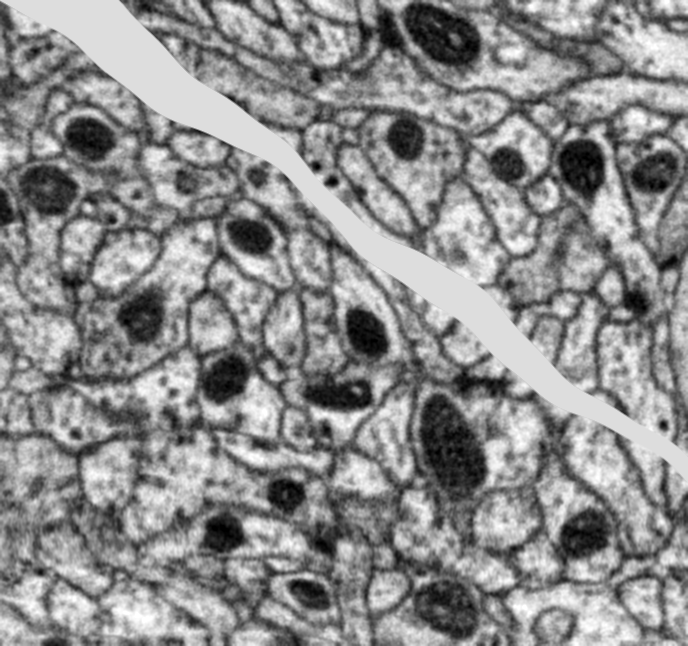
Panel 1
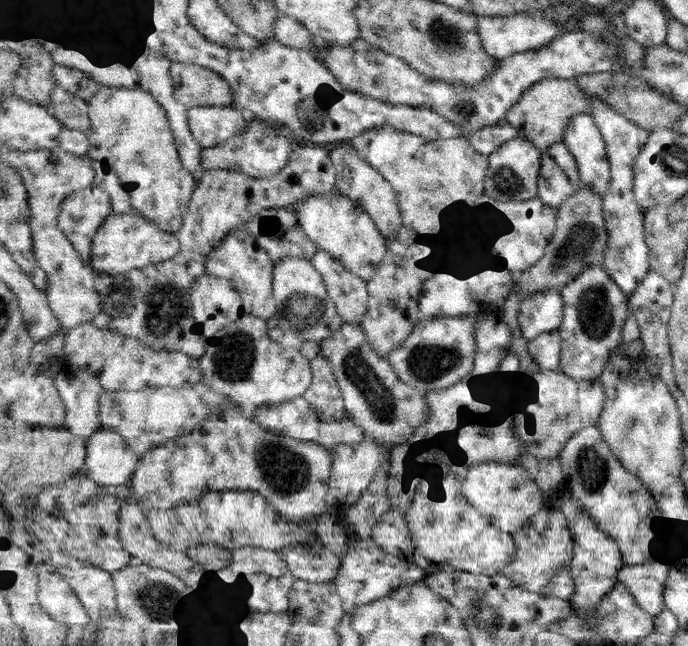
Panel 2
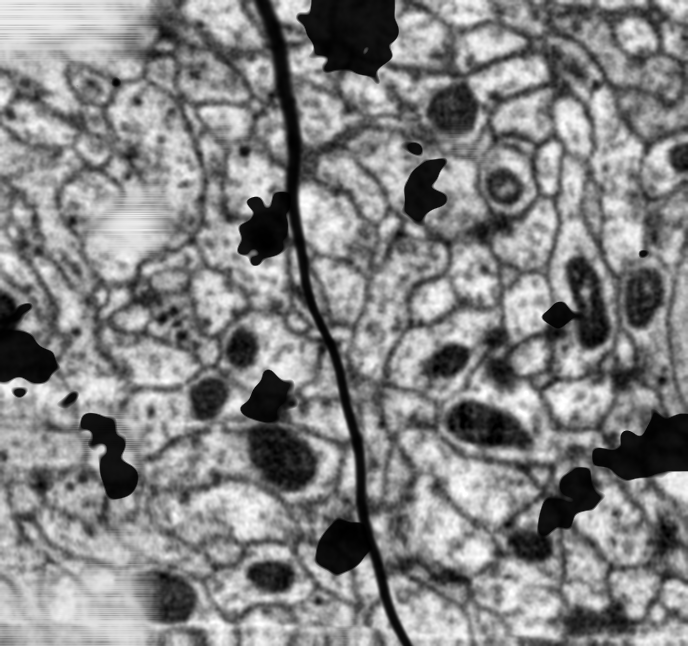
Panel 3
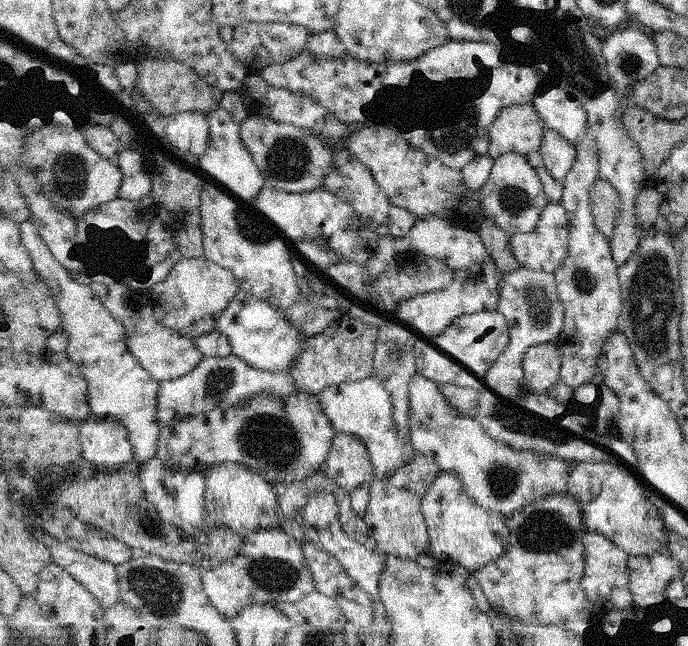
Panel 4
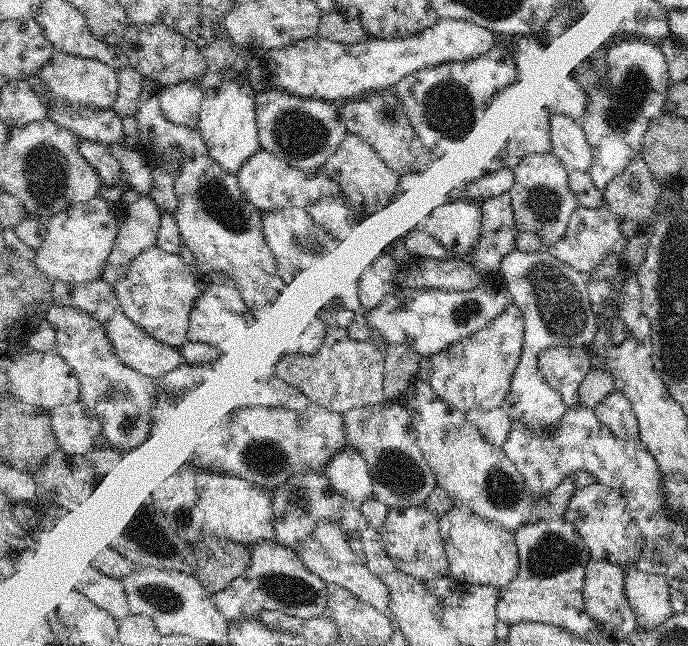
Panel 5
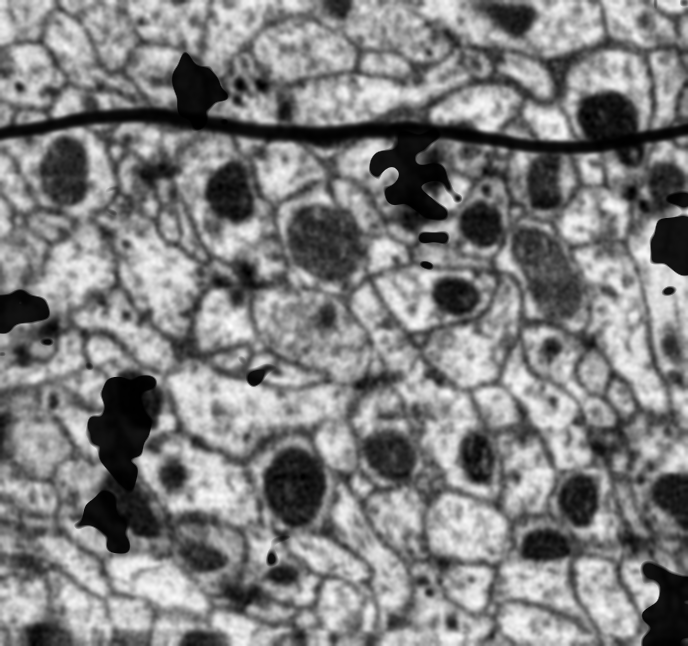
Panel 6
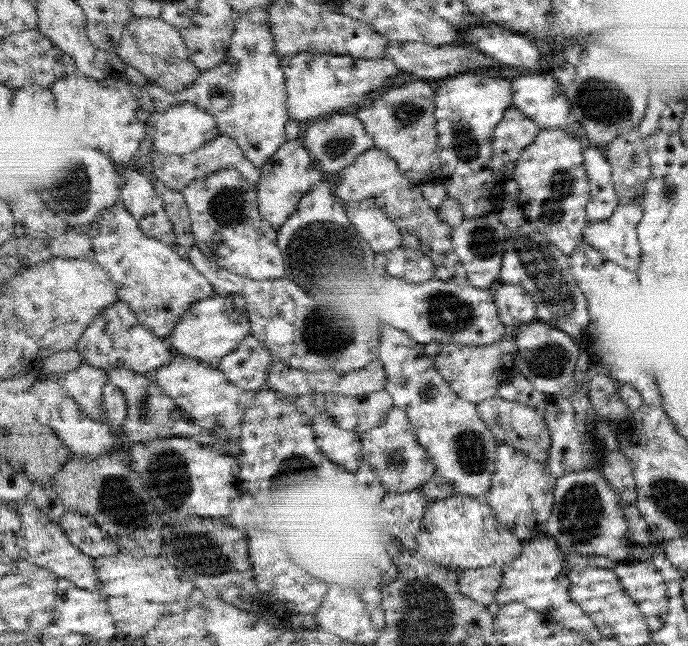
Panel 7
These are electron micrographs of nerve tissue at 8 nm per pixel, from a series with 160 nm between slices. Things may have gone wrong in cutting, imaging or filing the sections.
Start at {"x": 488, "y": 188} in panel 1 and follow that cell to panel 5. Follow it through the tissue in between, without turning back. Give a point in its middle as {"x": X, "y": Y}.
{"x": 594, "y": 233}

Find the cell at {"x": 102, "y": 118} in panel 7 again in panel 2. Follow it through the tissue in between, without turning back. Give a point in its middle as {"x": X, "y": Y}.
{"x": 75, "y": 81}

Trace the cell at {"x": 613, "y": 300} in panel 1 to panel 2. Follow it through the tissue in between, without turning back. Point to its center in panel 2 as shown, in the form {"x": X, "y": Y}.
{"x": 628, "y": 256}

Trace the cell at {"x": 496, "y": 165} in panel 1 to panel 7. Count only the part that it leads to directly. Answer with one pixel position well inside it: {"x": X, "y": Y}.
{"x": 555, "y": 186}

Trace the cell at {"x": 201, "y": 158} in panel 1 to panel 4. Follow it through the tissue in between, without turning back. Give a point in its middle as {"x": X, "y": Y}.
{"x": 191, "y": 133}

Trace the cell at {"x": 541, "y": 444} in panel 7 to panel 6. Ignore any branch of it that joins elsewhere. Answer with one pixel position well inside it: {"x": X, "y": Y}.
{"x": 500, "y": 410}

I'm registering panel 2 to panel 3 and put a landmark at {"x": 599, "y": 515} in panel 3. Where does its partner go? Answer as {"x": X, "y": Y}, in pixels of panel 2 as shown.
{"x": 609, "y": 513}

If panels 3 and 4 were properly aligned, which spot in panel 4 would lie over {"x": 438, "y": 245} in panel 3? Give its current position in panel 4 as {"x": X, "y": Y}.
{"x": 436, "y": 256}

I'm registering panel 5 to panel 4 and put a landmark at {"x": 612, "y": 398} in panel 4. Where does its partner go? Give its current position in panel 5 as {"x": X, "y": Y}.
{"x": 627, "y": 397}

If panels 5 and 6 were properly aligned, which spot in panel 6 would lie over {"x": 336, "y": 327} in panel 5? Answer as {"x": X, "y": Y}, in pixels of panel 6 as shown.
{"x": 325, "y": 305}

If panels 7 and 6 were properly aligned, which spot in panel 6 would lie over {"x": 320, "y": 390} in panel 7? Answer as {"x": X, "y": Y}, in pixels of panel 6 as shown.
{"x": 320, "y": 381}

